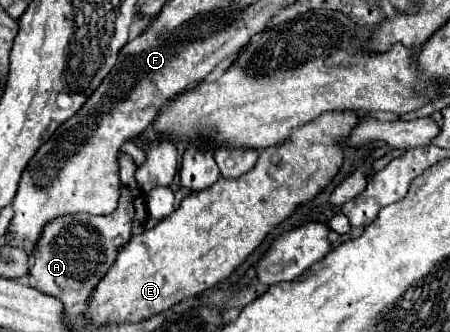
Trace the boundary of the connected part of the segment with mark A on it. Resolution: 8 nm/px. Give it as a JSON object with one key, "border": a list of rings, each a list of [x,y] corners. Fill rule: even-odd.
{"border":[[[120,154],[118,164],[120,164],[120,202],[112,214],[108,216],[80,214],[74,218],[64,216],[50,222],[40,236],[34,254],[36,262],[28,274],[28,286],[42,290],[44,294],[50,294],[54,298],[60,298],[64,310],[88,300],[94,286],[112,266],[116,258],[116,250],[130,240],[132,228],[144,224],[148,218],[146,198],[134,180],[134,172],[136,172],[134,160],[128,154]]]}

